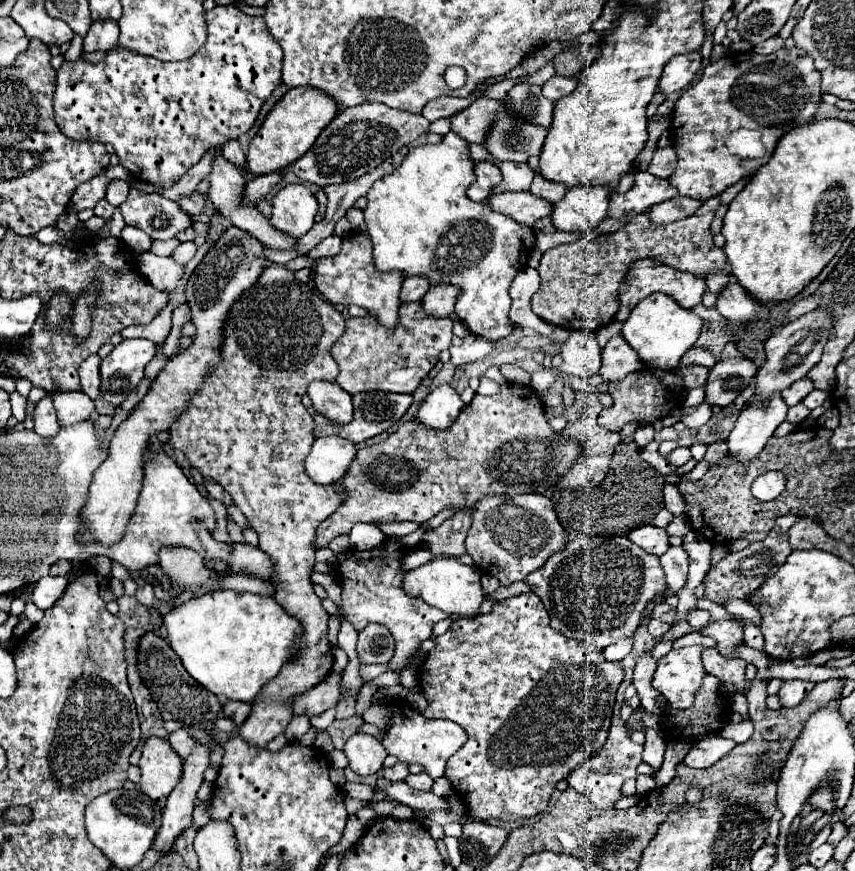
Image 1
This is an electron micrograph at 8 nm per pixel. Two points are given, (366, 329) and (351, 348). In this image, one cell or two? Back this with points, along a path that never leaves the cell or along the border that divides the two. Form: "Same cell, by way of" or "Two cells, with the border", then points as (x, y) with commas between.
Same cell, by way of (366, 339), (351, 345)

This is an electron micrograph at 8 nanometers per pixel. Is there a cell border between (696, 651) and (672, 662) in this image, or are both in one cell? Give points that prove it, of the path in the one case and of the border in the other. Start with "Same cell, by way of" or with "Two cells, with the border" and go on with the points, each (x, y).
Same cell, by way of (683, 653)

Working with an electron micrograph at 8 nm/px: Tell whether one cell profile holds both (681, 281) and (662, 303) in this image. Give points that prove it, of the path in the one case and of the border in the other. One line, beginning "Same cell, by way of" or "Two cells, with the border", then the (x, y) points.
Two cells, with the border (623, 323), (626, 322), (632, 310), (644, 298), (656, 292), (668, 294), (683, 309), (693, 309)

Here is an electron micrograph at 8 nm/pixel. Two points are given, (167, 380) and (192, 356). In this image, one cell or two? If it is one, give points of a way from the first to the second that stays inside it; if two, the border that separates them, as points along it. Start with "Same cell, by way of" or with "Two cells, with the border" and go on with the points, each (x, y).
Same cell, by way of (180, 367)

